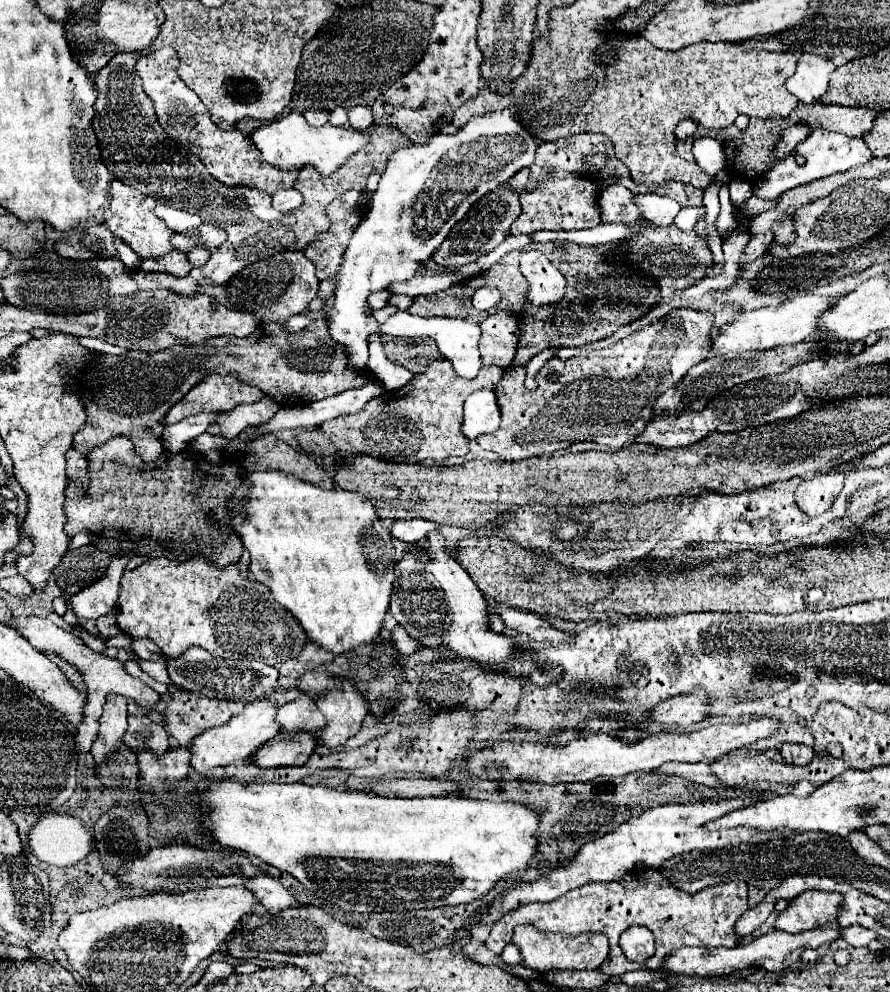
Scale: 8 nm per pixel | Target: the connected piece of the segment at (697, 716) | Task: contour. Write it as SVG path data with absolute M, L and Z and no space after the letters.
M699 687L691 693L677 695L659 703L653 709L653 719L659 721L663 729L673 725L689 727L693 723L701 723L703 719L707 719L709 717L707 711L709 711L709 699L707 693Z

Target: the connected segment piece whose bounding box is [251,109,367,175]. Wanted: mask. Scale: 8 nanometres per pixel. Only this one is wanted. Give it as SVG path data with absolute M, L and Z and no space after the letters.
M291 109L289 115L253 129L251 139L261 151L263 161L283 169L301 169L305 165L313 165L321 175L331 175L347 161L349 155L367 143L367 137L353 129L335 127L331 123L325 123L323 127L311 127L297 109Z

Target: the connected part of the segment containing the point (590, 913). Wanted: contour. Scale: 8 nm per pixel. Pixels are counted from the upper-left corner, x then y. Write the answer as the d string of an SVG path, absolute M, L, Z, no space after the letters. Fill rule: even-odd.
M639 867L625 875L627 879L613 881L613 883L587 883L563 897L555 899L553 903L531 903L523 905L511 913L507 913L501 921L495 923L493 931L485 941L485 946L493 951L502 951L506 941L511 941L513 931L517 925L531 925L543 933L563 933L563 935L583 935L583 933L603 933L609 939L611 951L607 961L601 965L601 973L605 975L623 975L627 971L635 971L641 967L659 969L665 957L681 947L727 947L733 949L743 941L733 927L737 919L749 909L747 899L747 883L719 883L713 887L705 887L699 893L687 893L667 885L661 873L655 869ZM631 925L645 925L655 935L655 955L647 963L633 963L629 961L621 947L619 935Z

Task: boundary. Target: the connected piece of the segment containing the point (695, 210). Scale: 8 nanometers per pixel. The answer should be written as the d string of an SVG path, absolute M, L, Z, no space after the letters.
M685 207L679 211L679 215L675 217L675 227L683 229L683 231L689 231L695 227L695 223L705 217L707 209L705 207Z

